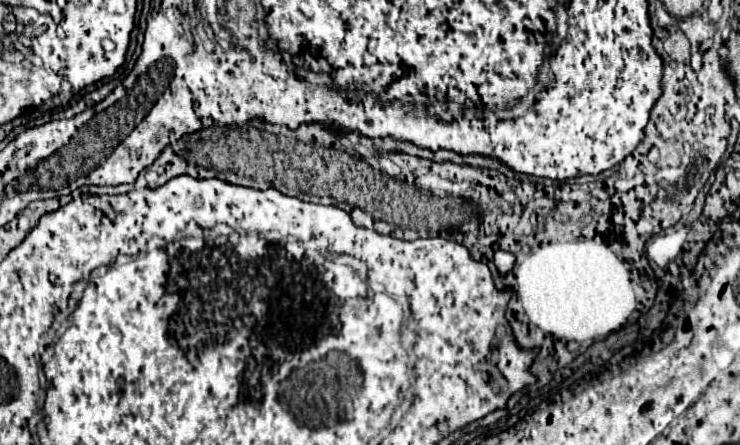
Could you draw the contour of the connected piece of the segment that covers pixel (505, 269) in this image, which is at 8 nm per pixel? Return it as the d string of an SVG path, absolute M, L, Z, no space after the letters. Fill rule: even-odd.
M496 251L494 253L494 263L498 267L498 271L500 271L502 277L512 271L514 261L516 261L516 257L512 253L508 253L508 251Z

